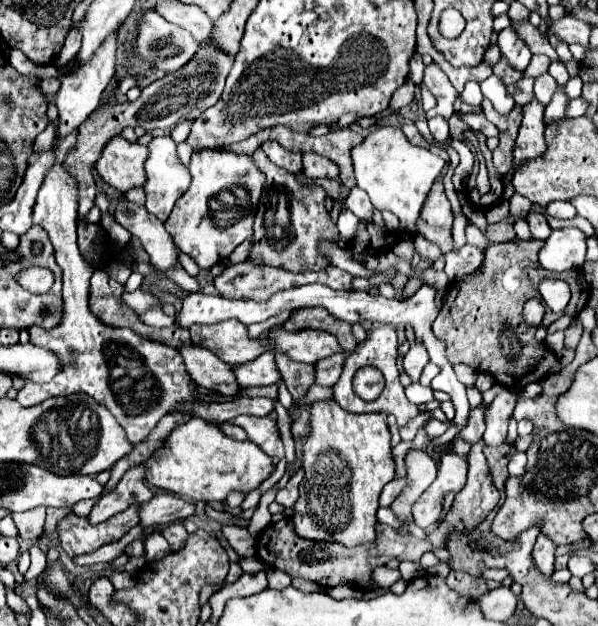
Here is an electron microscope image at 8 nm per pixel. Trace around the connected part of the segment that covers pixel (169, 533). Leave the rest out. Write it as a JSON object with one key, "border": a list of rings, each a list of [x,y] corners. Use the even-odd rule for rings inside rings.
{"border":[[[170,523],[170,525],[166,525],[162,529],[162,535],[170,543],[172,549],[182,549],[184,543],[186,543],[186,539],[188,539],[188,533],[186,533],[186,529],[184,529],[182,523]]]}

